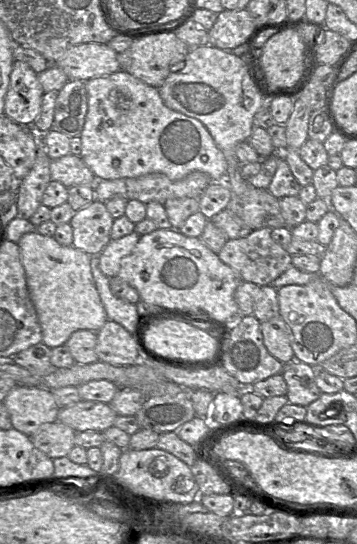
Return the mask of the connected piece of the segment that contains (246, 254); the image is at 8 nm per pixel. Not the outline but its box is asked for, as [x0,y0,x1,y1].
[219,227,292,286]

